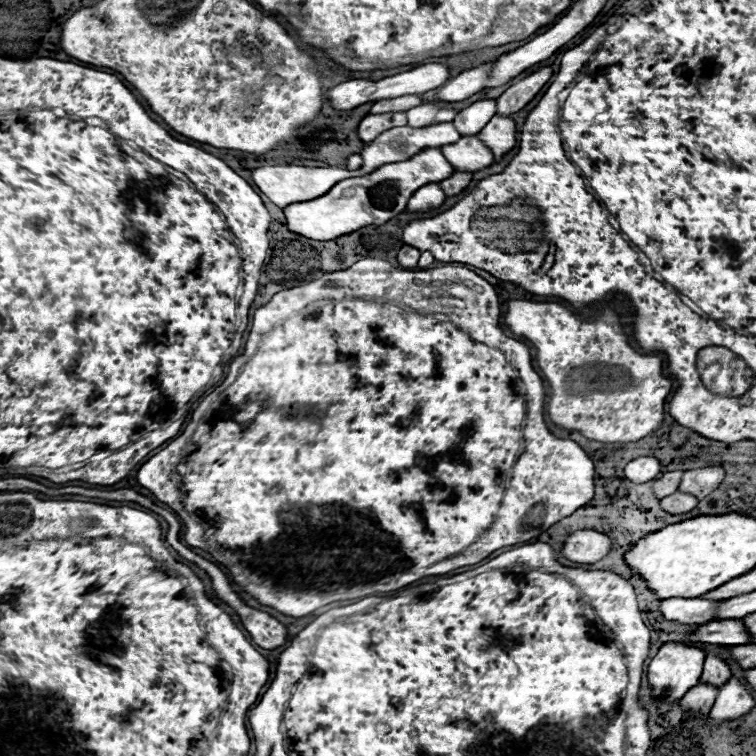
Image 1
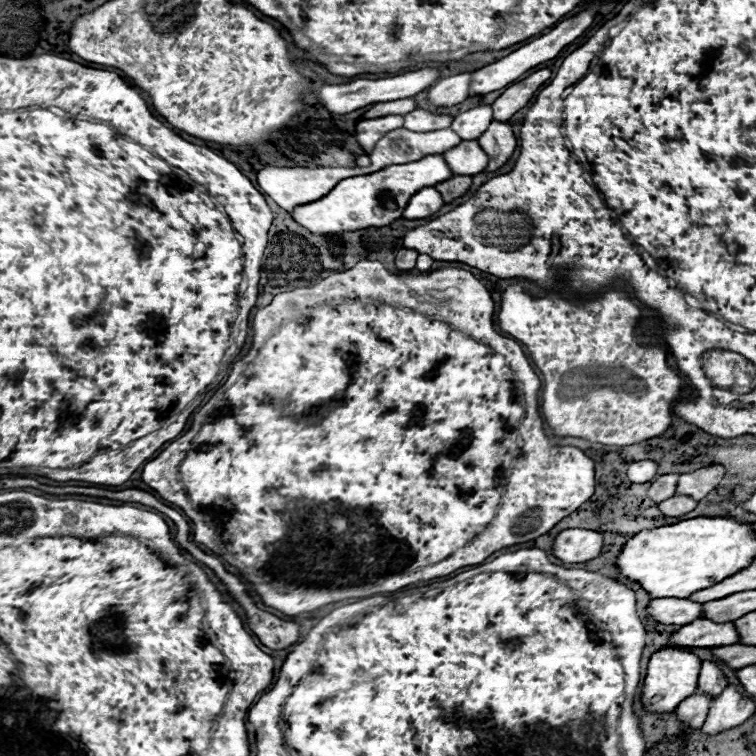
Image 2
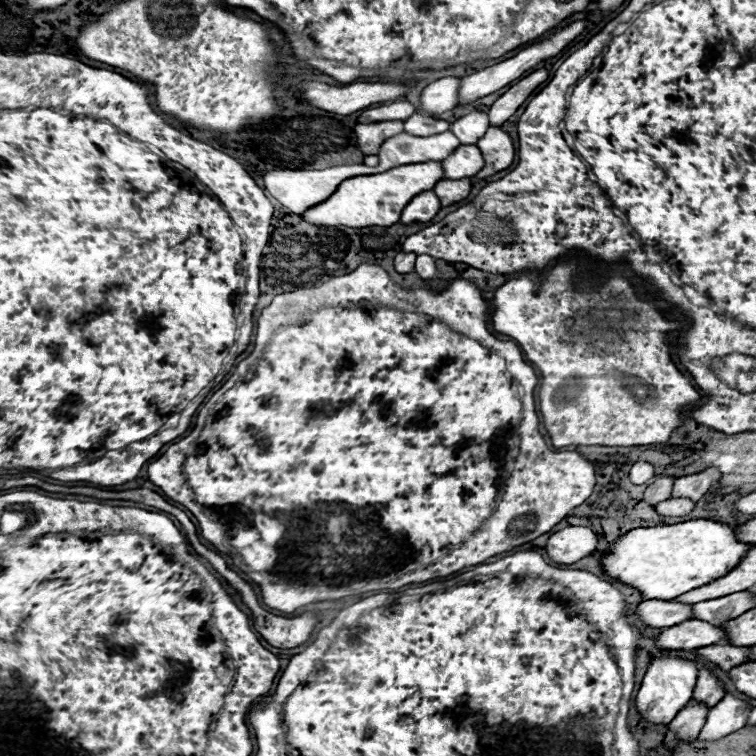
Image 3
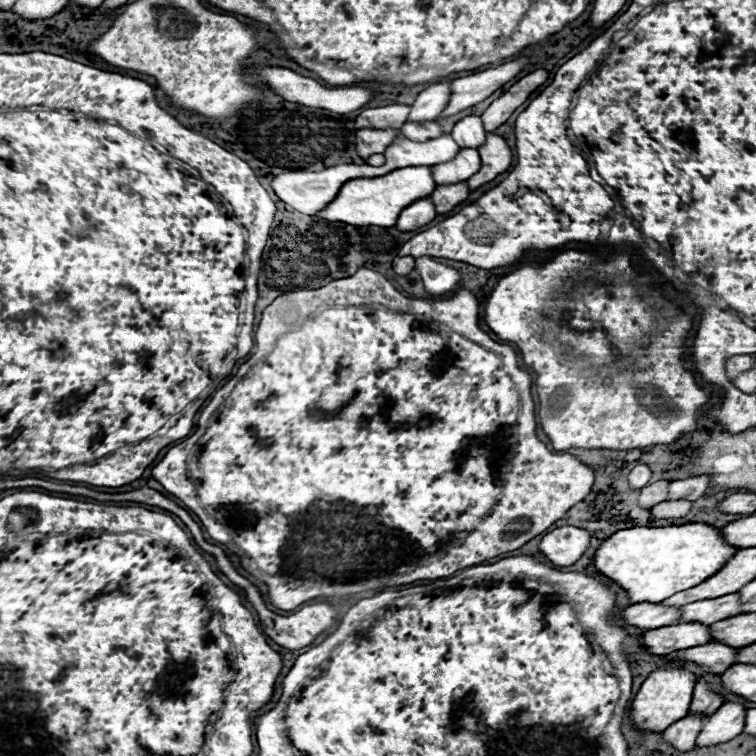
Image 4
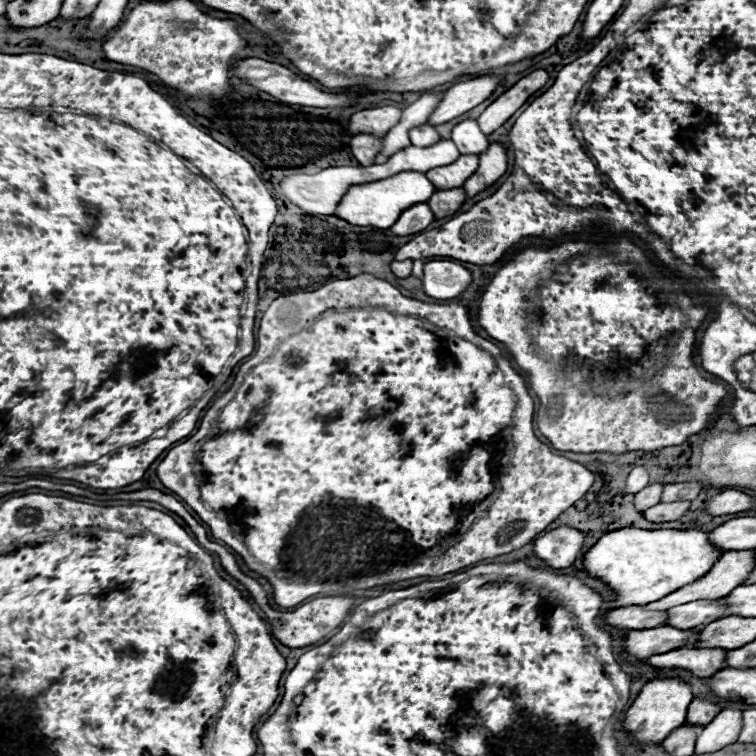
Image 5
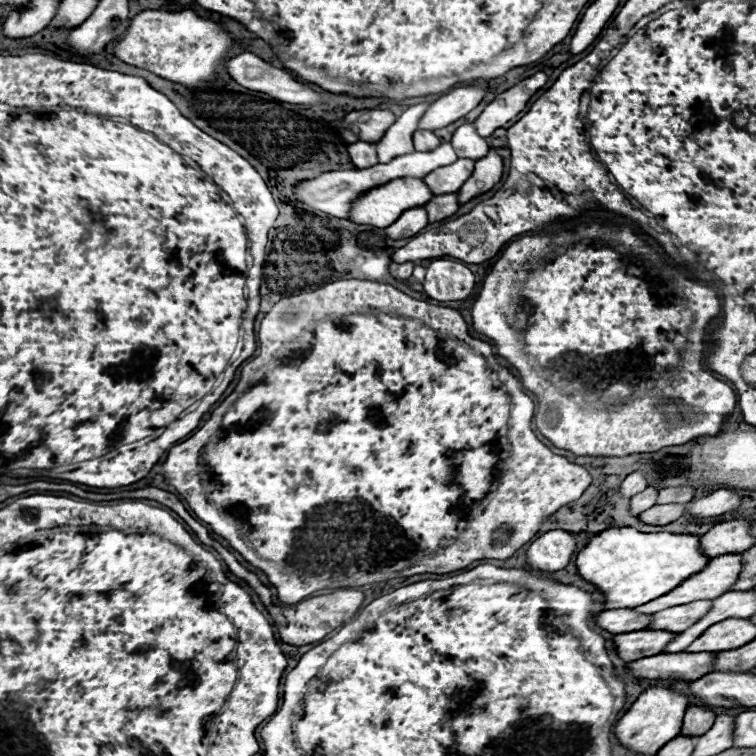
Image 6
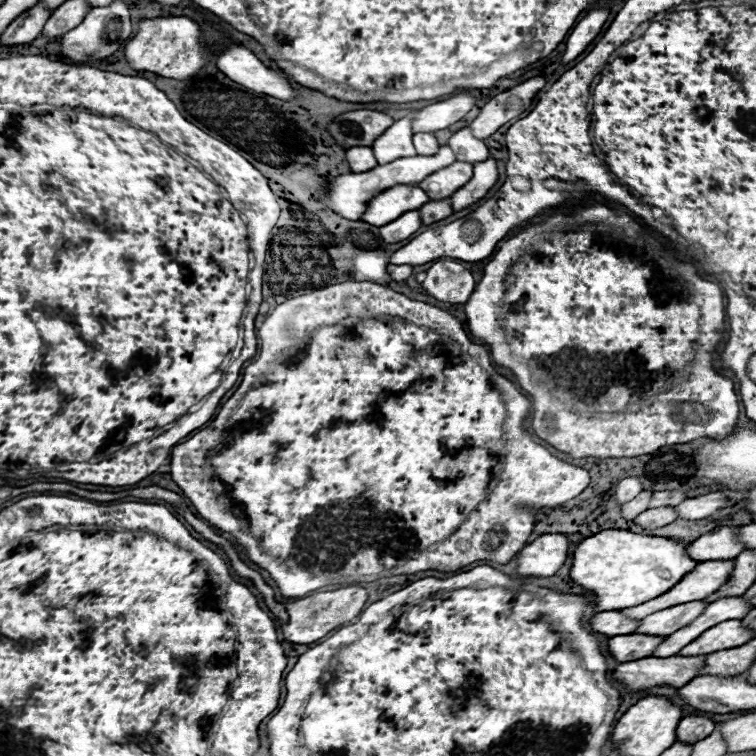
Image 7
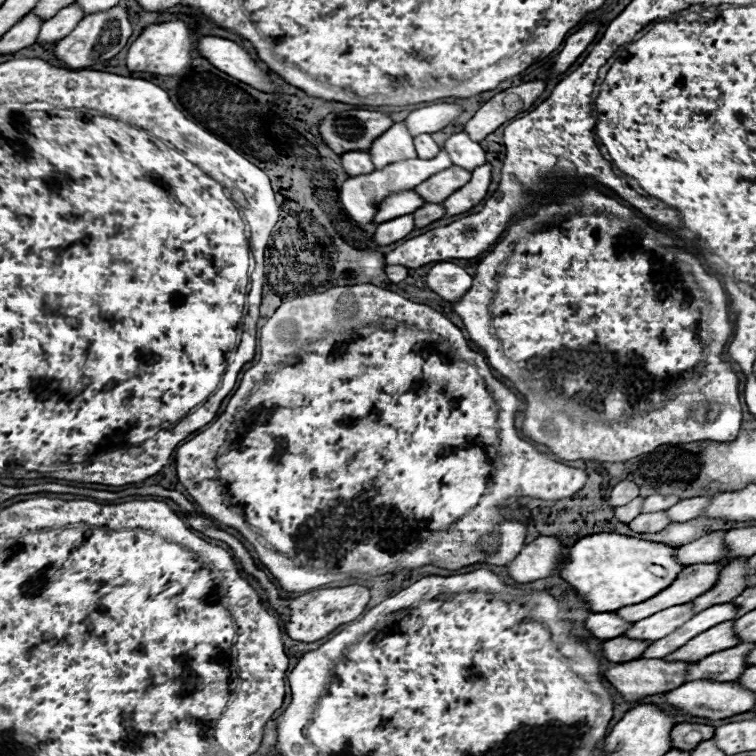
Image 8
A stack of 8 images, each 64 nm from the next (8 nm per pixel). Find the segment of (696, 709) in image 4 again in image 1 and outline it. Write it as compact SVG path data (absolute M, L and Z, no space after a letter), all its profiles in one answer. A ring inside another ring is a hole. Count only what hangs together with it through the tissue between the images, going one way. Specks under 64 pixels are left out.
M714 654L706 656L704 672L702 672L700 682L708 682L708 684L720 688L720 686L724 686L724 682L728 682L728 678L730 678L730 668L726 666L726 662L720 660L720 658L714 656Z

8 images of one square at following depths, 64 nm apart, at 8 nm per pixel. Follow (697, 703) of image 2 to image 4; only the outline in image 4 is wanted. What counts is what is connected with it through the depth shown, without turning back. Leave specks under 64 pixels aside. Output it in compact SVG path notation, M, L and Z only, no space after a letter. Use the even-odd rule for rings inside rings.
M688 714L682 720L678 720L676 724L672 724L668 730L664 730L662 736L678 752L688 752L694 748L694 742L702 730L702 724L704 724L704 720L700 716Z

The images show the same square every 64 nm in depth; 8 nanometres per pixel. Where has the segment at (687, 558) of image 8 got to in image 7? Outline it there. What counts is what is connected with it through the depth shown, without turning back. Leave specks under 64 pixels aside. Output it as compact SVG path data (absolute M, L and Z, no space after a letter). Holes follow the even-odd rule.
M738 526L714 528L690 544L688 556L696 558L696 562L732 560L744 550L742 542L736 540L736 532L738 532Z

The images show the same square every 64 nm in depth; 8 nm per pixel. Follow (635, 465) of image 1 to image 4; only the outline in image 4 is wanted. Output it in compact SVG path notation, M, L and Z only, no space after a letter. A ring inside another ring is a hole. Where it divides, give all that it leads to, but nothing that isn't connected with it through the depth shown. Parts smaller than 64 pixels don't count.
M640 464L640 466L636 466L632 472L630 472L630 478L628 478L628 482L630 482L630 488L636 488L636 490L640 490L640 488L644 488L646 484L648 484L648 480L650 480L650 468L646 466L646 464Z

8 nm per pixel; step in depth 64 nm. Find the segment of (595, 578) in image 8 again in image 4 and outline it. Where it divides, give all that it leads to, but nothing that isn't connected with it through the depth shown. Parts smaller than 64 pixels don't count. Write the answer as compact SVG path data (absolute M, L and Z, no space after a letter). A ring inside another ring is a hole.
M684 524L664 528L628 528L606 538L594 552L594 568L624 588L632 604L662 602L676 592L698 586L736 552L710 524Z

